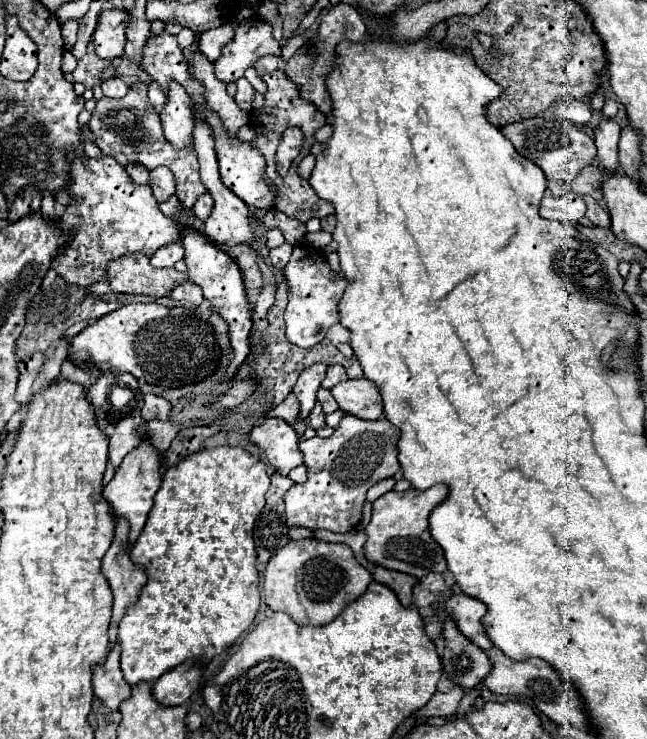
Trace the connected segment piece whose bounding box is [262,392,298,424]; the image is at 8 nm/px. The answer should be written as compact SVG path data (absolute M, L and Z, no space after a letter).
M290 392L282 404L278 404L272 410L264 412L262 418L282 418L288 424L294 424L296 418L298 418L298 398Z

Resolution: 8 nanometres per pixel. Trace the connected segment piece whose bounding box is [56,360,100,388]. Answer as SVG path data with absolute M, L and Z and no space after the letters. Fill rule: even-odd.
M64 360L62 362L62 372L60 372L60 376L56 378L56 382L60 380L70 380L70 382L76 382L76 384L80 384L80 386L84 386L84 388L90 388L94 382L96 382L96 378L100 376L100 372L96 370L96 368L78 368L78 366L74 366L70 360Z

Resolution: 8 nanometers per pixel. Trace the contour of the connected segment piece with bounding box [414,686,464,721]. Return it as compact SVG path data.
M454 686L454 688L452 688L450 692L446 692L446 694L436 692L424 708L415 712L414 717L415 719L418 718L418 721L423 721L429 717L448 718L456 712L458 702L460 702L462 696L464 696L464 690L462 690L460 686Z

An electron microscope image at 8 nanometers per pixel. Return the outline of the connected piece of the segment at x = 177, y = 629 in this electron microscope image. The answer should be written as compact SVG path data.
M238 446L204 448L164 472L148 522L130 552L132 562L142 566L148 574L144 586L146 616L140 626L140 632L146 636L118 636L122 648L122 672L130 686L136 686L138 682L154 682L188 658L208 662L216 654L222 654L224 648L234 644L234 640L250 628L260 606L252 530L260 510L264 508L268 486L270 478L266 464Z

